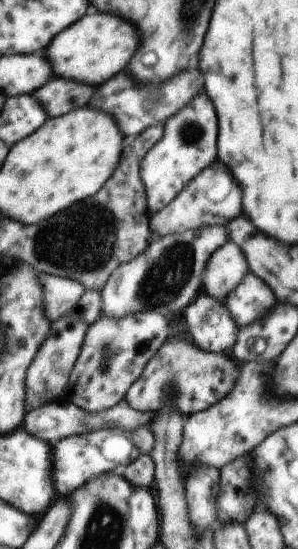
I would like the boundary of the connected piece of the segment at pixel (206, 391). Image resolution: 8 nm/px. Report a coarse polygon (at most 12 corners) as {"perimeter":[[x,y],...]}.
{"perimeter":[[168,337],[125,401],[183,415],[229,395],[239,367],[225,353]]}

